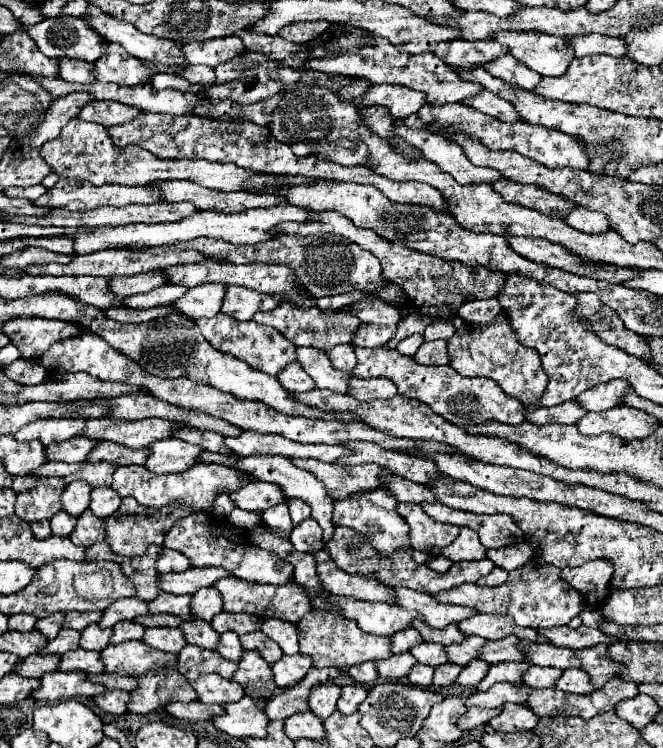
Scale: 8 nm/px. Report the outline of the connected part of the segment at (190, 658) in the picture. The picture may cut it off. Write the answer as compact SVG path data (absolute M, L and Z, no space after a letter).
M186 645L178 653L178 671L186 679L198 679L204 673L218 673L224 679L232 679L236 667L234 661L222 659L216 651L200 649L196 645Z

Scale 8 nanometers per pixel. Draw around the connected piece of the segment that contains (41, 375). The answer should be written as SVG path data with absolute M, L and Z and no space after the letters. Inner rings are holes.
M16 359L16 363L10 363L8 367L4 367L4 373L8 375L8 379L12 379L20 385L38 385L48 375L48 371L44 367L32 365L26 359Z

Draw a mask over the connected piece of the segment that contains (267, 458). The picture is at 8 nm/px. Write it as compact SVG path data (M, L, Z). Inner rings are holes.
M204 451L204 455L200 455L202 463L220 463L226 467L236 467L248 475L254 475L260 481L270 481L282 487L282 491L290 497L298 497L304 503L308 503L312 507L312 519L316 519L320 523L320 527L324 529L324 541L328 541L332 537L334 531L334 523L332 523L332 499L330 495L324 491L324 485L308 471L300 471L300 467L292 465L290 459L286 457L274 457L274 455L250 455L250 457L238 457L238 455L220 455L220 453L208 453Z

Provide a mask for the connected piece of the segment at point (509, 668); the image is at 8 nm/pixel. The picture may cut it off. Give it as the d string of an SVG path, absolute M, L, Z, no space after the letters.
M504 661L504 663L496 663L496 665L490 665L488 669L488 675L478 683L478 691L488 691L494 683L498 681L508 681L508 683L514 683L514 685L520 685L522 683L522 673L528 669L530 665L528 663L510 663L510 661Z

